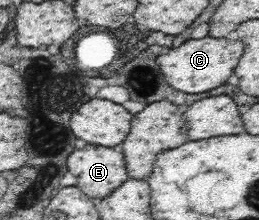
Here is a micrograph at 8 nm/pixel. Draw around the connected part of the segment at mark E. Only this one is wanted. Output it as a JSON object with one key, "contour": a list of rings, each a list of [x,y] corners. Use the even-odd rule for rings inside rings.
{"contour":[[[87,144],[83,149],[73,150],[67,165],[69,172],[78,179],[76,186],[95,201],[105,199],[130,178],[123,152],[119,148]]]}

